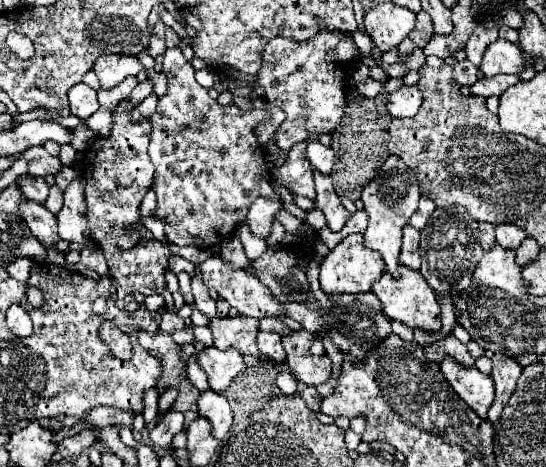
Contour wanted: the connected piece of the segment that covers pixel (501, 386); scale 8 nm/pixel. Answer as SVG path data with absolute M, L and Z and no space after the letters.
M493 355L493 371L491 371L491 379L495 381L495 401L489 409L489 421L495 425L497 419L501 417L503 405L507 403L509 395L515 389L515 383L519 379L521 373L521 365L517 361L513 361L507 355Z

